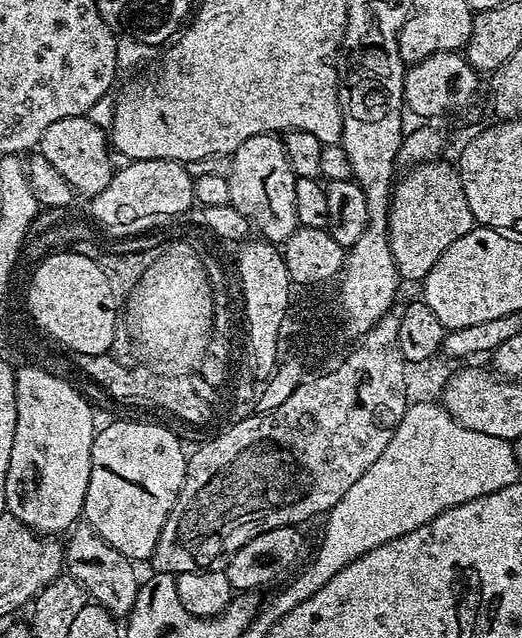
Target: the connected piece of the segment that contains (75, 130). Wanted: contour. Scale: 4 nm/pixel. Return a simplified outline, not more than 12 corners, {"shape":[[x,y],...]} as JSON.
{"shape":[[89,115],[44,130],[40,154],[75,193],[112,182],[108,136]]}

